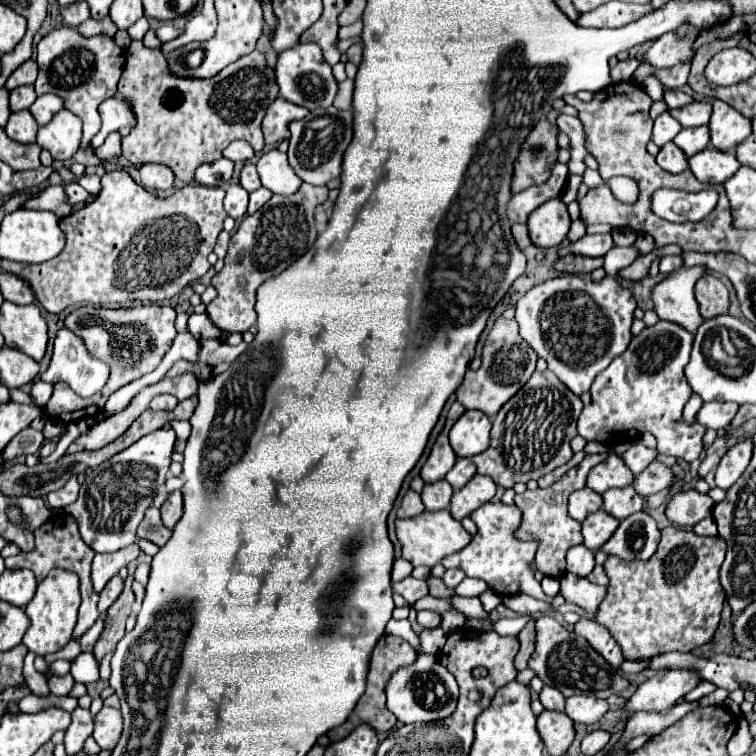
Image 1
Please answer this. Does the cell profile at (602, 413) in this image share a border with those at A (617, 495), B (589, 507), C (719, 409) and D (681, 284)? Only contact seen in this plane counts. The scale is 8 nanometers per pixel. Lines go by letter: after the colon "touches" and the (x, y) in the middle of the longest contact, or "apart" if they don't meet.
A: apart
B: apart
C: touches (701, 424)
D: touches (678, 325)

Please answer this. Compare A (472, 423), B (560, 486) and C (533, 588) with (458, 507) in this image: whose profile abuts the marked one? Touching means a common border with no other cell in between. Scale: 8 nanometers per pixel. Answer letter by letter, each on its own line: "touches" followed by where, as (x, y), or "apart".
A: apart
B: apart
C: touches (478, 508)

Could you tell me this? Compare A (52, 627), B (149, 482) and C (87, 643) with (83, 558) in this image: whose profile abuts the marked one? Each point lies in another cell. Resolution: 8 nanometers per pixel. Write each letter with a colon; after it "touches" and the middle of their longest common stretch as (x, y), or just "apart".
A: touches (78, 591)
B: touches (79, 531)
C: touches (89, 627)

